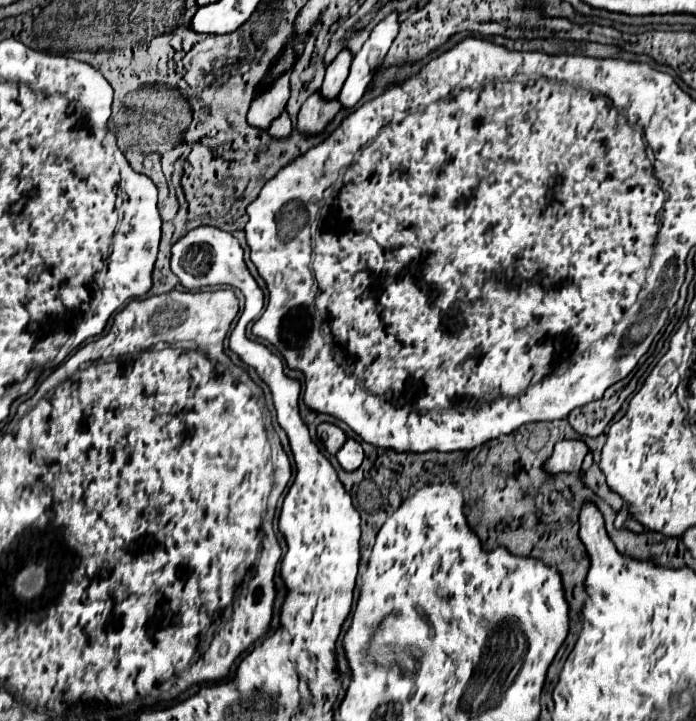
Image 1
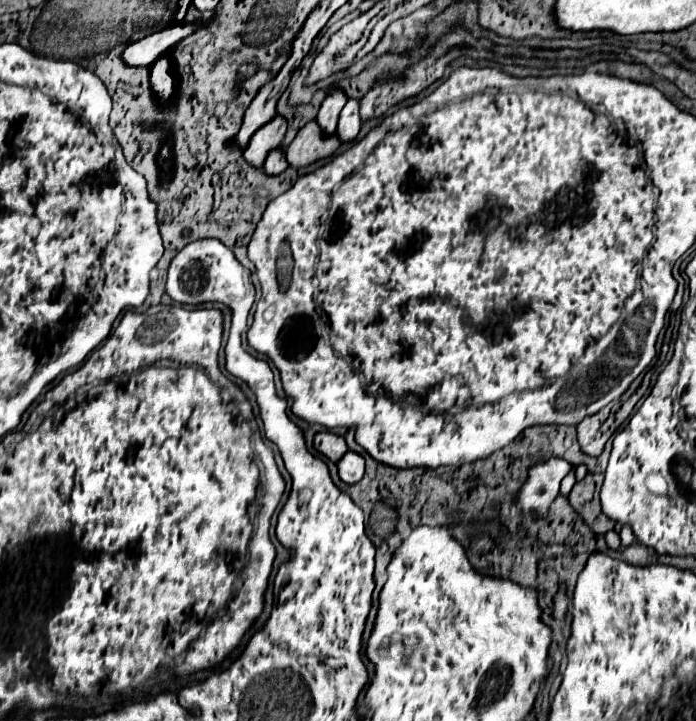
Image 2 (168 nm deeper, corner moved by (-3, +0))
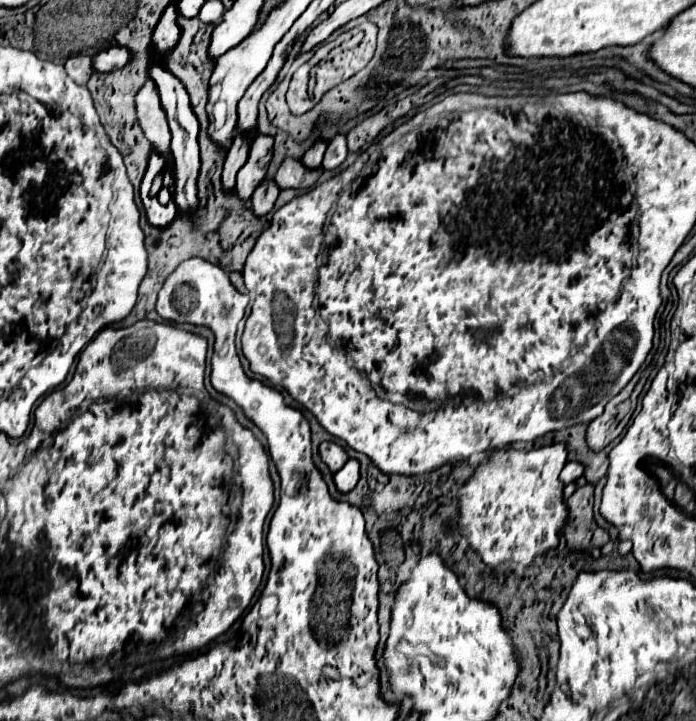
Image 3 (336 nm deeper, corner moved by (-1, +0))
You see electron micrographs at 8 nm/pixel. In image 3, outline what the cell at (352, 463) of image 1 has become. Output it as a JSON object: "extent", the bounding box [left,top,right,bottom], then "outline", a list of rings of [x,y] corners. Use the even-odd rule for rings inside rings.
{"extent":[333,459,359,493],"outline":[[[349,459],[343,465],[343,469],[339,469],[335,473],[333,479],[335,479],[335,485],[337,485],[339,493],[349,493],[357,485],[357,481],[359,481],[359,461]]]}

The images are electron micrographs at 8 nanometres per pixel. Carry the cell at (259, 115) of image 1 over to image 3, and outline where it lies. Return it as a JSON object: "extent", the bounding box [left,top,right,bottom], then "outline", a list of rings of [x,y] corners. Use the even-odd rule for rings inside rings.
{"extent":[237,135,273,201],"outline":[[[259,135],[253,145],[251,145],[251,153],[247,163],[241,167],[241,171],[237,173],[237,197],[241,201],[249,201],[255,187],[265,179],[267,173],[267,165],[269,165],[269,157],[271,157],[271,149],[273,149],[273,137],[267,135]]]}

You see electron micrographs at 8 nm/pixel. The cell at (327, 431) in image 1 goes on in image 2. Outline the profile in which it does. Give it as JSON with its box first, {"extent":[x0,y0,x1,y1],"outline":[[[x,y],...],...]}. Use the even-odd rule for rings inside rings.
{"extent":[315,431,347,461],"outline":[[[321,431],[315,435],[315,447],[323,455],[327,455],[331,461],[339,461],[347,453],[347,443],[343,437],[331,433],[331,431]]]}

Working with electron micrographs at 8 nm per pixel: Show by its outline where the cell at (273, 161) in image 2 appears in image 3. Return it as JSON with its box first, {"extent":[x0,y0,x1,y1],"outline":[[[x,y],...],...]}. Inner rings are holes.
{"extent":[251,181,279,217],"outline":[[[263,181],[263,183],[255,189],[255,193],[253,193],[253,197],[251,197],[255,217],[267,215],[267,213],[273,209],[273,205],[275,205],[277,195],[279,195],[279,189],[277,189],[275,181]]]}

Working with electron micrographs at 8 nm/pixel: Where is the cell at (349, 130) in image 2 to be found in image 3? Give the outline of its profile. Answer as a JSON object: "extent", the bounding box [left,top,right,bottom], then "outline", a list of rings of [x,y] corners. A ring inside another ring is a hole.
{"extent":[323,135,347,171],"outline":[[[337,135],[329,145],[327,145],[327,151],[325,151],[325,157],[323,157],[323,169],[325,171],[331,171],[331,169],[337,169],[347,157],[347,139],[343,135]]]}

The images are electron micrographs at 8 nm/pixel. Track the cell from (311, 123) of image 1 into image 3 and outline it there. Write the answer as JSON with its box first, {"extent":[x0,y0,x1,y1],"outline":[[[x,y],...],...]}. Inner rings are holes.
{"extent":[275,159,323,191],"outline":[[[285,159],[275,175],[275,185],[279,187],[279,191],[283,191],[283,189],[309,189],[311,185],[315,185],[321,171],[323,169],[311,171],[311,169],[305,169],[301,165],[301,161]]]}

